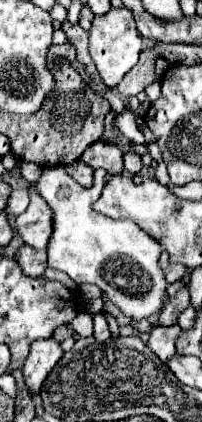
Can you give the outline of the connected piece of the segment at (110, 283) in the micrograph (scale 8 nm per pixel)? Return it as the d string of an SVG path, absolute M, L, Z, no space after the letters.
M62 165L58 167L46 167L42 177L36 181L36 187L40 195L48 201L48 205L54 211L54 233L48 243L48 267L64 271L72 281L80 283L94 283L100 287L102 297L112 301L126 317L134 321L148 319L150 315L156 315L162 311L162 305L166 301L166 277L160 267L160 245L148 233L144 233L136 223L132 221L116 221L110 219L98 211L92 209L92 205L98 201L100 191L104 187L104 177L107 172L103 168L95 170L94 185L90 189L80 187Z

